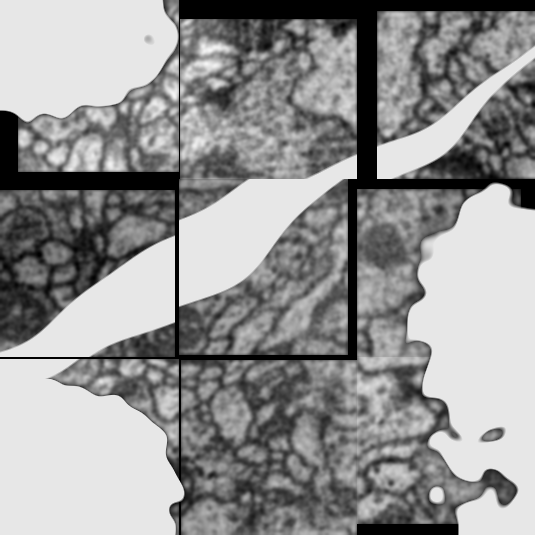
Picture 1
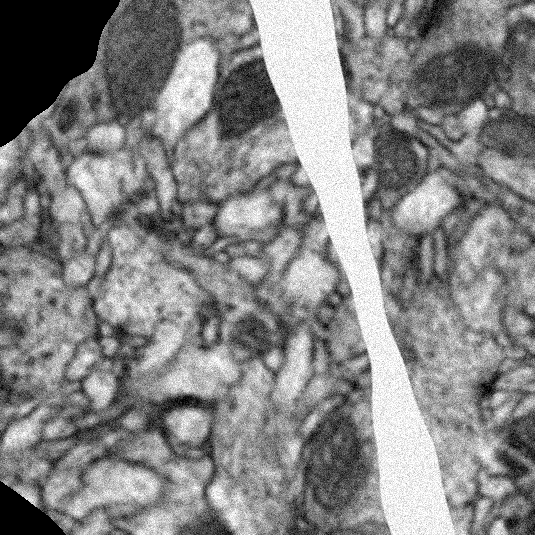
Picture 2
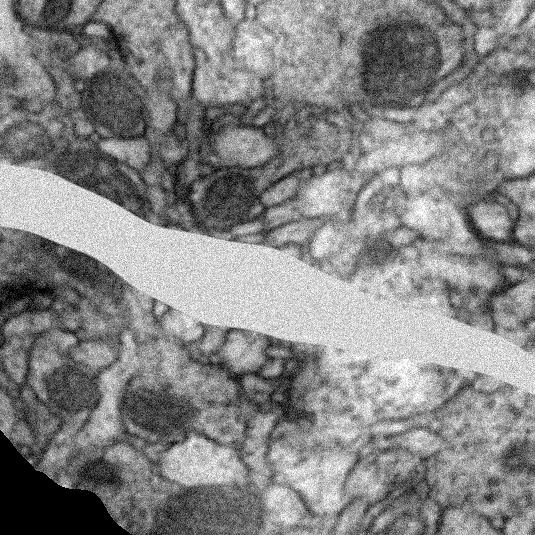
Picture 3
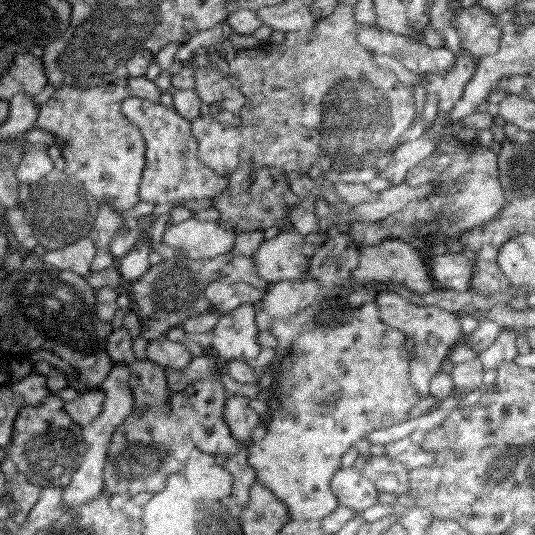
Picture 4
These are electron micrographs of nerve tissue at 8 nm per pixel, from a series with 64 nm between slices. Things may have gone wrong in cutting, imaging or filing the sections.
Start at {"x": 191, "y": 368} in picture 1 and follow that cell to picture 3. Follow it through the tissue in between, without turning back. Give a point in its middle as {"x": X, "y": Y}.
{"x": 253, "y": 226}

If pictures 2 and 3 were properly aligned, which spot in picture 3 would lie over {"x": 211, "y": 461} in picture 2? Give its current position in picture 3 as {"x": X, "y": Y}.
{"x": 500, "y": 187}

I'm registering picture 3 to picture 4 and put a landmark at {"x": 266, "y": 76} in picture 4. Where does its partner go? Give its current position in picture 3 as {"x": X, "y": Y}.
{"x": 306, "y": 16}

